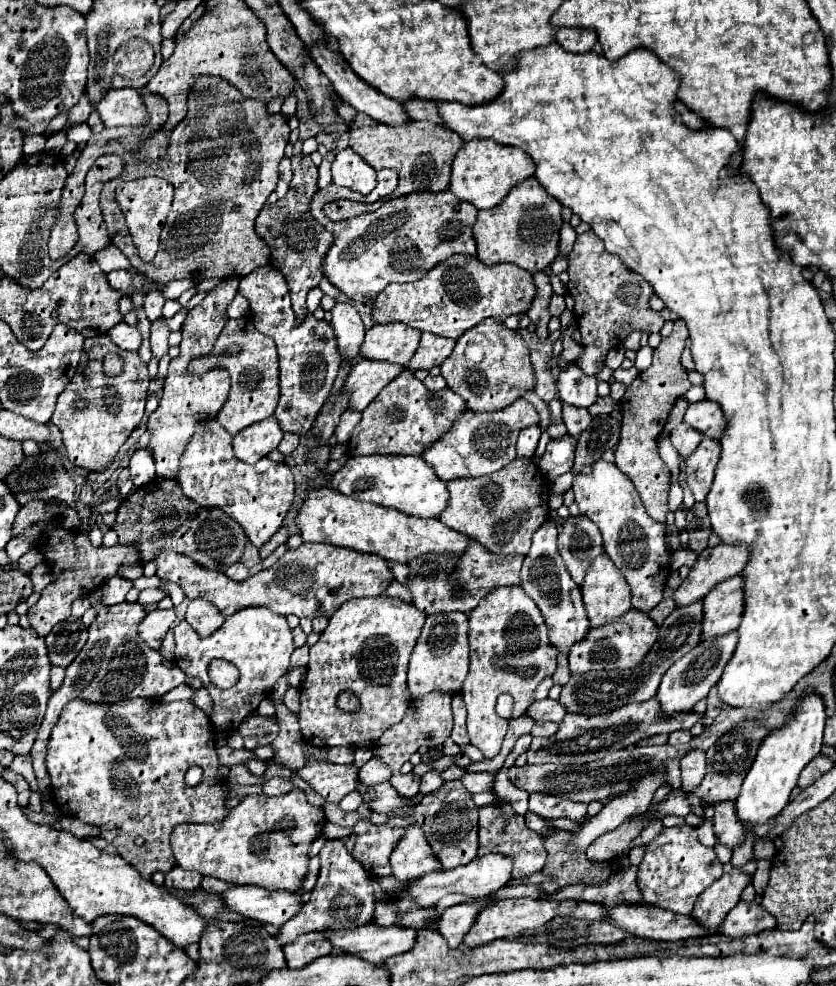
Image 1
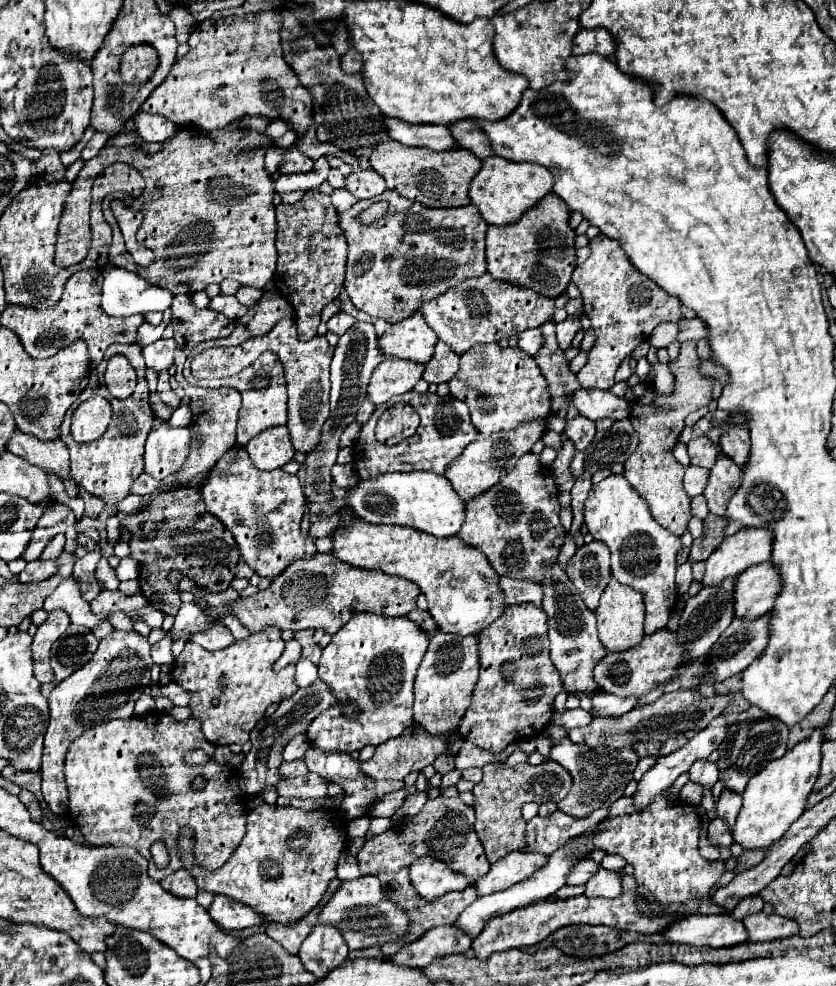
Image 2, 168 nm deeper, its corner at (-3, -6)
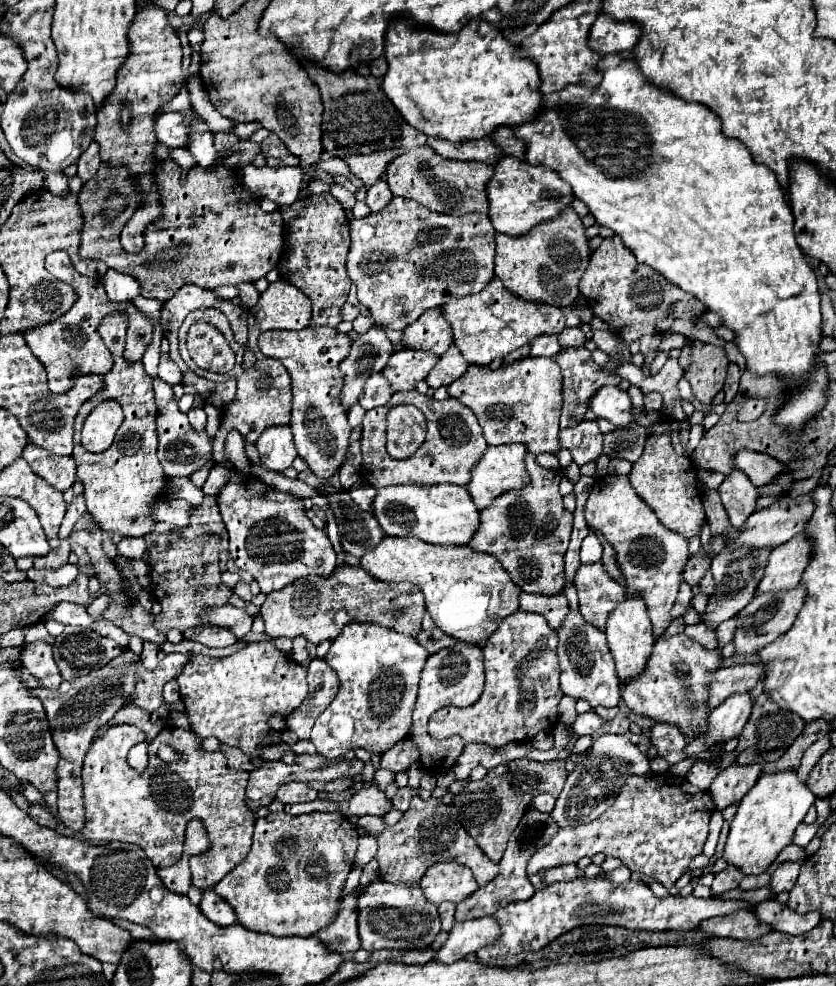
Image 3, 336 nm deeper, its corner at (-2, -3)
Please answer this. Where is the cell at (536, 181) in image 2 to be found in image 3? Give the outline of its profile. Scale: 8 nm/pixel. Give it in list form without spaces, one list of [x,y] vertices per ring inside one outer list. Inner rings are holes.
[[[500,157],[498,165],[494,165],[494,175],[486,185],[486,197],[488,197],[488,217],[498,233],[506,235],[524,235],[534,225],[554,219],[562,209],[566,209],[574,197],[570,197],[570,185],[564,185],[564,181],[554,173],[552,169],[544,165],[528,165],[526,161],[520,161],[516,157]]]

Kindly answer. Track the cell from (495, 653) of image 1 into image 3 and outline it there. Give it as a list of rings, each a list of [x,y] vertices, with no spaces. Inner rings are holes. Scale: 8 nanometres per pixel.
[[[516,611],[504,617],[482,649],[486,685],[480,699],[470,707],[438,709],[428,721],[428,733],[436,739],[460,735],[464,743],[502,747],[510,741],[530,741],[536,733],[554,729],[556,707],[562,699],[556,641],[556,633],[540,613]]]

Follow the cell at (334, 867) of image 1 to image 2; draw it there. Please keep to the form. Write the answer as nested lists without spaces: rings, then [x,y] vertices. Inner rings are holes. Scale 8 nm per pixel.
[[[361,876],[359,880],[347,880],[329,900],[329,904],[319,914],[319,924],[331,924],[341,930],[345,942],[353,950],[363,950],[371,946],[383,946],[387,942],[401,942],[409,932],[411,918],[399,904],[379,904],[385,900],[383,888],[375,876]]]

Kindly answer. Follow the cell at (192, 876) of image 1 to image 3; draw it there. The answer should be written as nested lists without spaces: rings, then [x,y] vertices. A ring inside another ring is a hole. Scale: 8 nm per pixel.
[[[186,855],[174,863],[172,867],[166,867],[166,869],[160,869],[158,871],[164,887],[168,891],[174,891],[174,893],[180,893],[180,895],[186,895],[188,889],[192,887],[192,881],[190,881],[190,869],[188,869],[188,861],[186,861]]]

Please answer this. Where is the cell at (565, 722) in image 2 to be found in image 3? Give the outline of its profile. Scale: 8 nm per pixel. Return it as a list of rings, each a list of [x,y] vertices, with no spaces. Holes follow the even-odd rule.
[[[586,711],[586,713],[580,713],[580,715],[576,717],[572,729],[574,729],[580,737],[582,737],[582,735],[594,735],[594,733],[600,729],[602,723],[604,723],[604,721],[602,721],[600,715],[596,715],[594,711]]]

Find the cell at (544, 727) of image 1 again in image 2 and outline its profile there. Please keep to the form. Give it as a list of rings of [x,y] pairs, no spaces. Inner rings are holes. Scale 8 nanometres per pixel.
[[[565,738],[561,744],[555,744],[551,750],[551,760],[559,762],[573,778],[573,786],[565,800],[557,804],[557,808],[573,818],[587,818],[593,810],[613,804],[619,800],[627,788],[627,784],[633,780],[633,770],[639,762],[639,756],[631,748],[623,750],[611,750],[607,746],[603,748],[583,748],[579,744],[573,744],[569,738]]]

